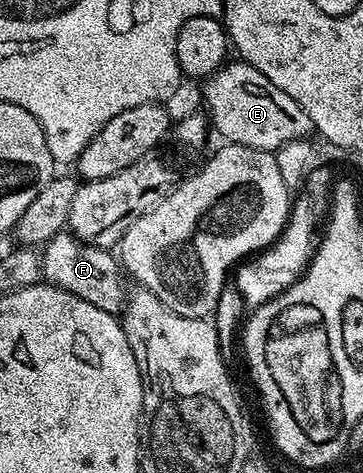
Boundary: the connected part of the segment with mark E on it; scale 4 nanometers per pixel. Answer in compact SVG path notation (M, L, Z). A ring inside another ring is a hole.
M243 59L235 60L221 65L203 82L204 101L208 104L206 116L211 128L215 132L217 129L227 144L254 147L267 153L275 153L291 141L305 140L313 132L310 115L286 91L278 91L262 71Z

